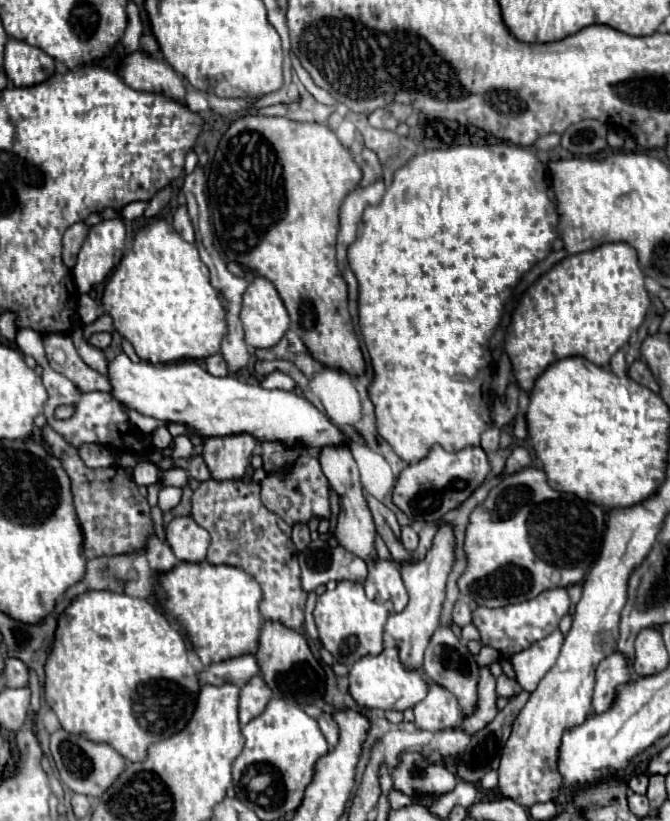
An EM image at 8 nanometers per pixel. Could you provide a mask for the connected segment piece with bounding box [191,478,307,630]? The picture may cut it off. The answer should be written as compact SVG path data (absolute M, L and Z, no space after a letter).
M209 478L193 492L191 516L211 534L207 560L211 564L231 564L251 574L263 590L259 604L261 616L265 620L279 620L281 624L297 630L303 626L307 596L299 590L299 580L291 578L291 564L297 554L291 540L291 526L263 506L259 492L261 484L253 480L243 482Z

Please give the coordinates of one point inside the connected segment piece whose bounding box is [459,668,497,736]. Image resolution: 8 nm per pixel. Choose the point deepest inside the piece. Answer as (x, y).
(485, 711)

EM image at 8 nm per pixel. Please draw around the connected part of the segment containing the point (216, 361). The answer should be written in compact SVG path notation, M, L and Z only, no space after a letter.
M221 354L209 356L209 358L205 360L205 364L207 364L207 372L209 372L211 376L227 376L227 374L229 374L227 362L225 362L225 358L223 358Z

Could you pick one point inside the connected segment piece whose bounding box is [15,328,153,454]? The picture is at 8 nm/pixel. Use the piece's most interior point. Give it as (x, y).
(99, 419)

